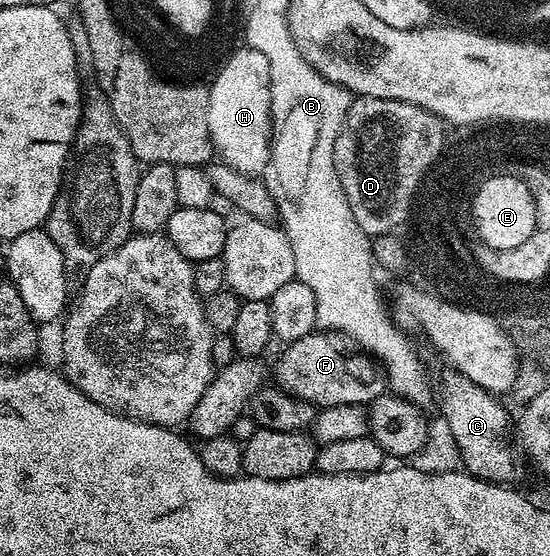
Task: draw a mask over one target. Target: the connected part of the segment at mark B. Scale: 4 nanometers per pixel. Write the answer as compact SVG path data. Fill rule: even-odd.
M255 20L248 21L243 25L243 32L247 41L248 49L255 52L263 52L263 56L267 56L267 68L271 76L271 116L273 117L273 142L269 145L269 162L265 165L263 179L267 191L267 198L270 203L277 205L277 214L281 217L279 221L280 229L285 231L288 238L293 255L295 256L295 278L296 281L307 284L307 288L311 288L311 292L315 292L315 304L317 305L317 325L322 331L336 332L344 336L350 343L356 344L370 358L381 363L387 379L387 386L394 395L404 396L408 401L414 404L422 404L429 398L429 378L425 375L425 366L417 359L407 339L403 338L399 333L398 327L391 319L390 311L381 303L381 294L377 291L377 282L373 279L375 273L375 263L372 248L370 246L370 235L363 232L363 228L359 228L359 224L355 220L355 216L351 212L351 208L347 204L347 200L343 196L343 188L339 184L339 176L335 172L335 140L339 136L339 132L343 128L343 120L349 111L351 95L348 90L337 84L331 84L331 80L327 80L323 76L319 76L319 72L315 72L315 68L311 68L311 64L307 64L307 60L303 60L303 56L299 52L299 48L291 50L291 54L283 54L281 46L279 46L279 20Z

